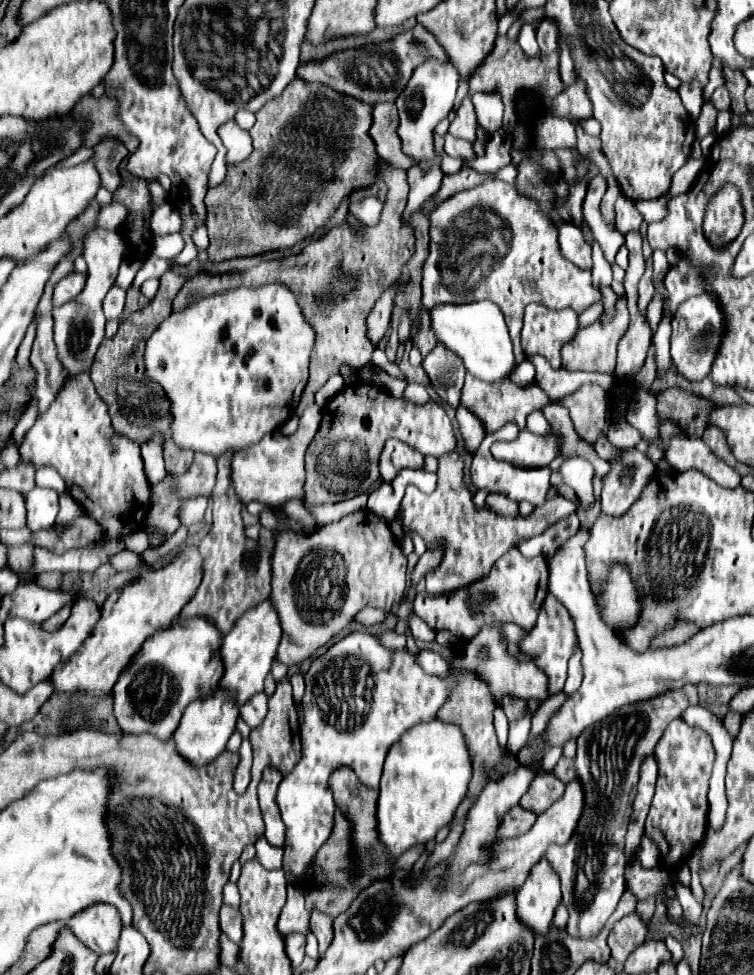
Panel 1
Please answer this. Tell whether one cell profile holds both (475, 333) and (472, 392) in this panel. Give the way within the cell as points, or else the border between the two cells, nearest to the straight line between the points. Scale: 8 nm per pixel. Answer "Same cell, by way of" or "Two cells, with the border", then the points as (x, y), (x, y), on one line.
Two cells, with the border (467, 373), (470, 373), (472, 376), (475, 376), (480, 380), (486, 381), (487, 383), (497, 382)

